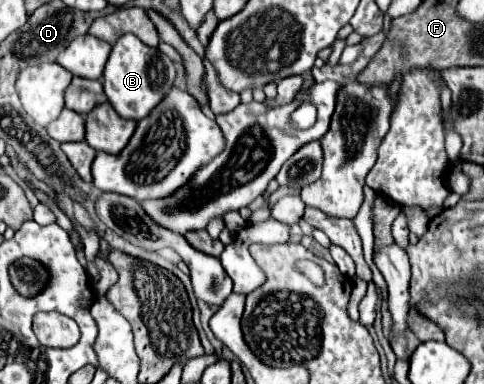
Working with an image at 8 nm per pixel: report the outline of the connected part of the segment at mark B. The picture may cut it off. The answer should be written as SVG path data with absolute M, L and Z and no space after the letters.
M125 33L113 45L113 51L109 55L109 61L103 73L103 87L109 103L123 119L139 121L139 119L145 119L165 99L171 87L175 87L175 79L177 79L175 65L165 53L161 53L159 49L147 47L135 35Z

